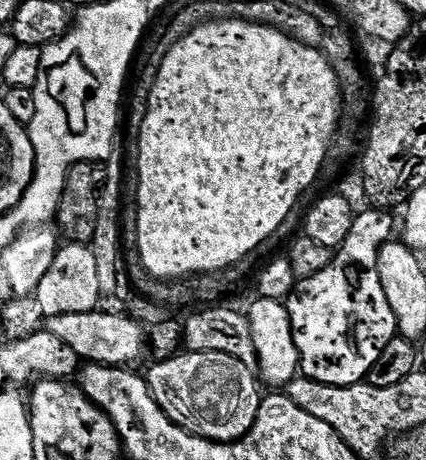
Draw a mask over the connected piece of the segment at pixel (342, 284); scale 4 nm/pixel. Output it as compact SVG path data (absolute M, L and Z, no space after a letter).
M369 208L355 217L352 224L352 235L366 233L370 237L370 250L359 246L355 239L350 239L331 257L328 268L324 272L316 272L316 276L301 279L295 285L290 297L285 299L286 310L292 320L292 336L296 340L300 370L305 377L329 386L357 386L369 375L372 364L380 352L398 334L398 321L392 312L392 304L388 304L388 296L384 296L384 284L380 284L377 272L366 274L366 266L373 267L380 256L382 247L391 241L396 234L394 218L389 209Z

